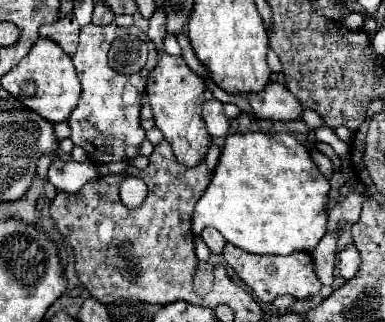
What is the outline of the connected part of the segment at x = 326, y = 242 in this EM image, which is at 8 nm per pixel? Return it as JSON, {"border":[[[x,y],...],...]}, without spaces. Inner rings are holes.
{"border":[[[340,224],[336,232],[328,232],[324,236],[324,240],[320,240],[318,248],[312,252],[316,274],[318,274],[320,282],[326,286],[330,286],[334,280],[332,272],[334,272],[334,258],[336,258],[336,242],[342,234],[342,228],[344,228],[344,224]]]}

